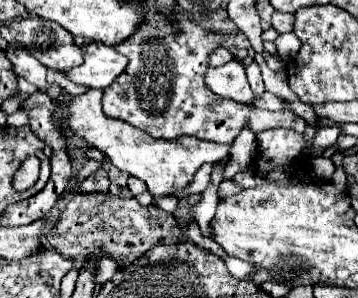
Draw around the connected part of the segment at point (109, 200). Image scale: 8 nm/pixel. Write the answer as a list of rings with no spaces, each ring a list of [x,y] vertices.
[[[77,194],[61,210],[57,224],[47,232],[47,242],[63,256],[91,256],[103,250],[105,256],[115,258],[121,266],[131,264],[157,244],[173,244],[183,238],[177,220],[157,206],[141,206],[135,198],[121,198],[105,194]]]

